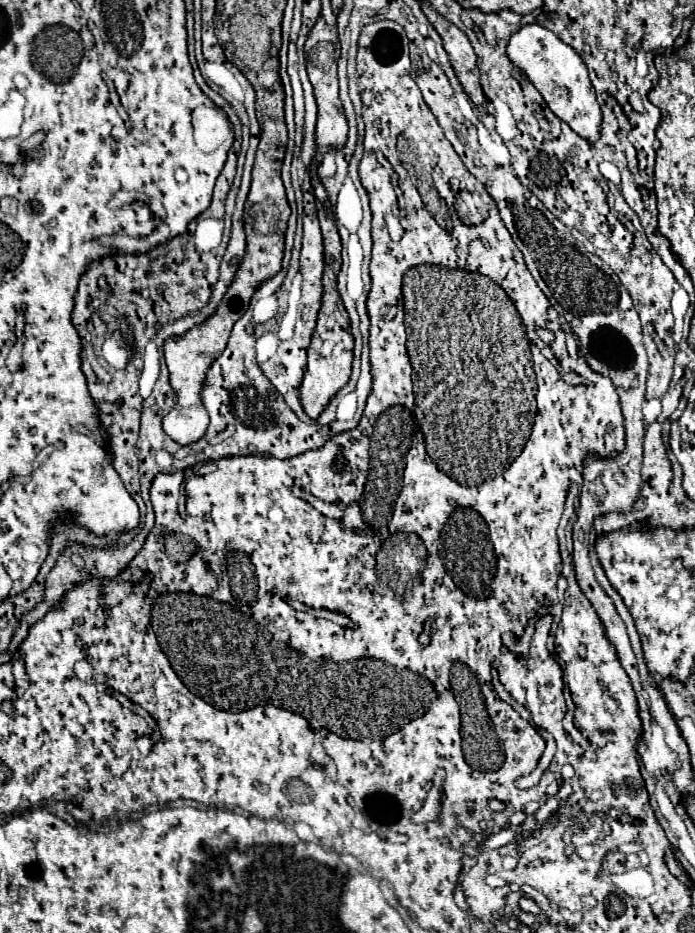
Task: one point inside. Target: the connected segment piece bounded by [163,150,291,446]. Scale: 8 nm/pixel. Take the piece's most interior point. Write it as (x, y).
(187, 357)

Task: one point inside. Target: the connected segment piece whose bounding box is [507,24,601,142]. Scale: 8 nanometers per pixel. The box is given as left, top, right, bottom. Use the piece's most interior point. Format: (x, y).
(546, 60)

